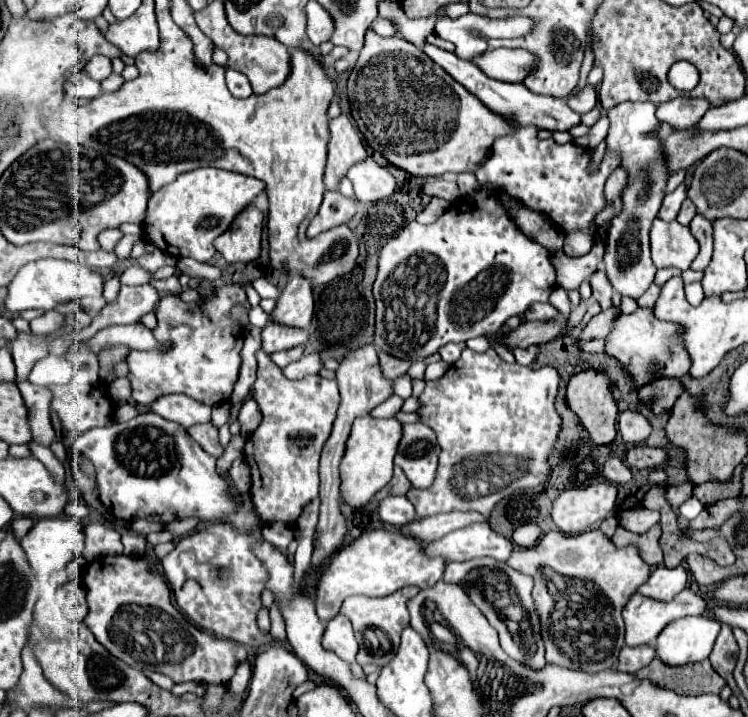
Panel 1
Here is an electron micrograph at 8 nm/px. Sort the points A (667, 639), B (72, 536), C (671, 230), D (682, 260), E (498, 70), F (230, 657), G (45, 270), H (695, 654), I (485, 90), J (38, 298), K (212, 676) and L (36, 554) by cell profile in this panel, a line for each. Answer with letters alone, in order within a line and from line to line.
A H
B L
C D
E
F K
G J
I

